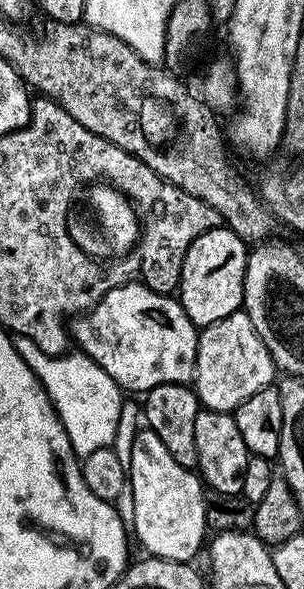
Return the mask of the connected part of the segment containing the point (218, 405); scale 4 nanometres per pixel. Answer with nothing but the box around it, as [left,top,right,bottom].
[193,310,277,413]

